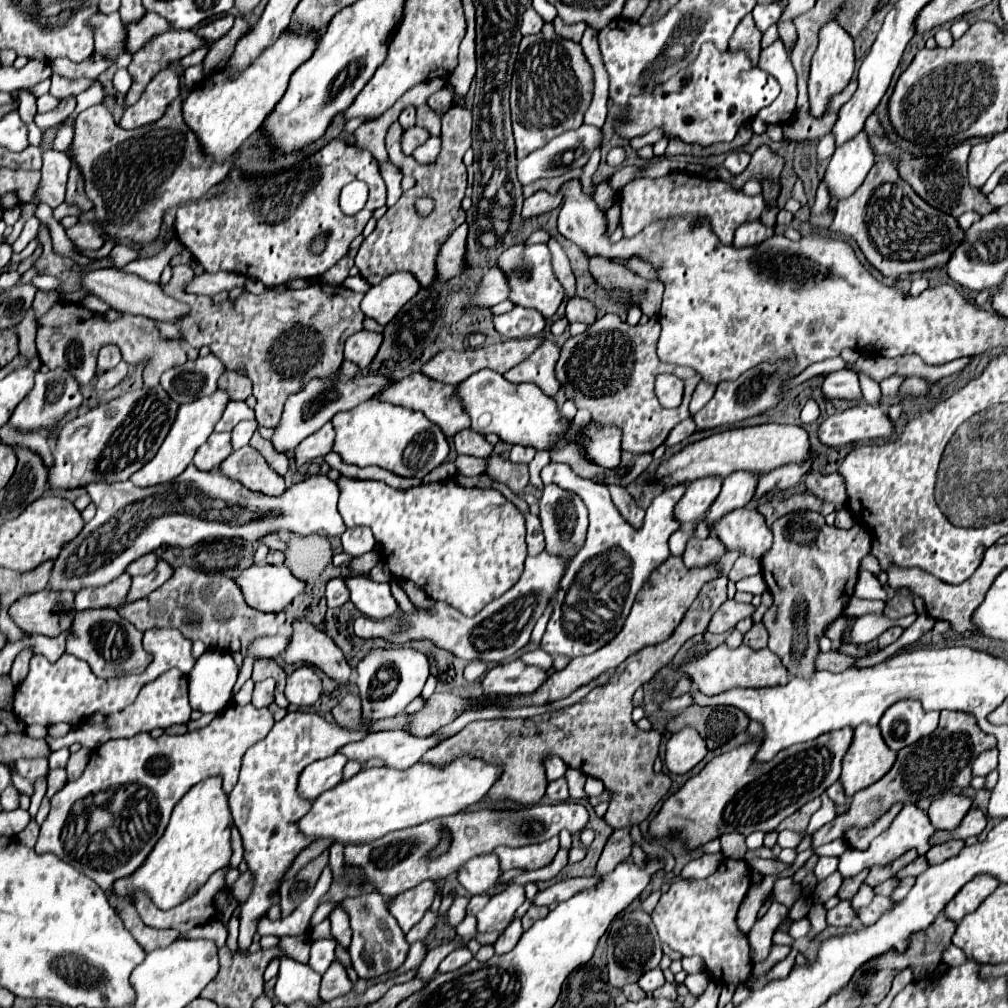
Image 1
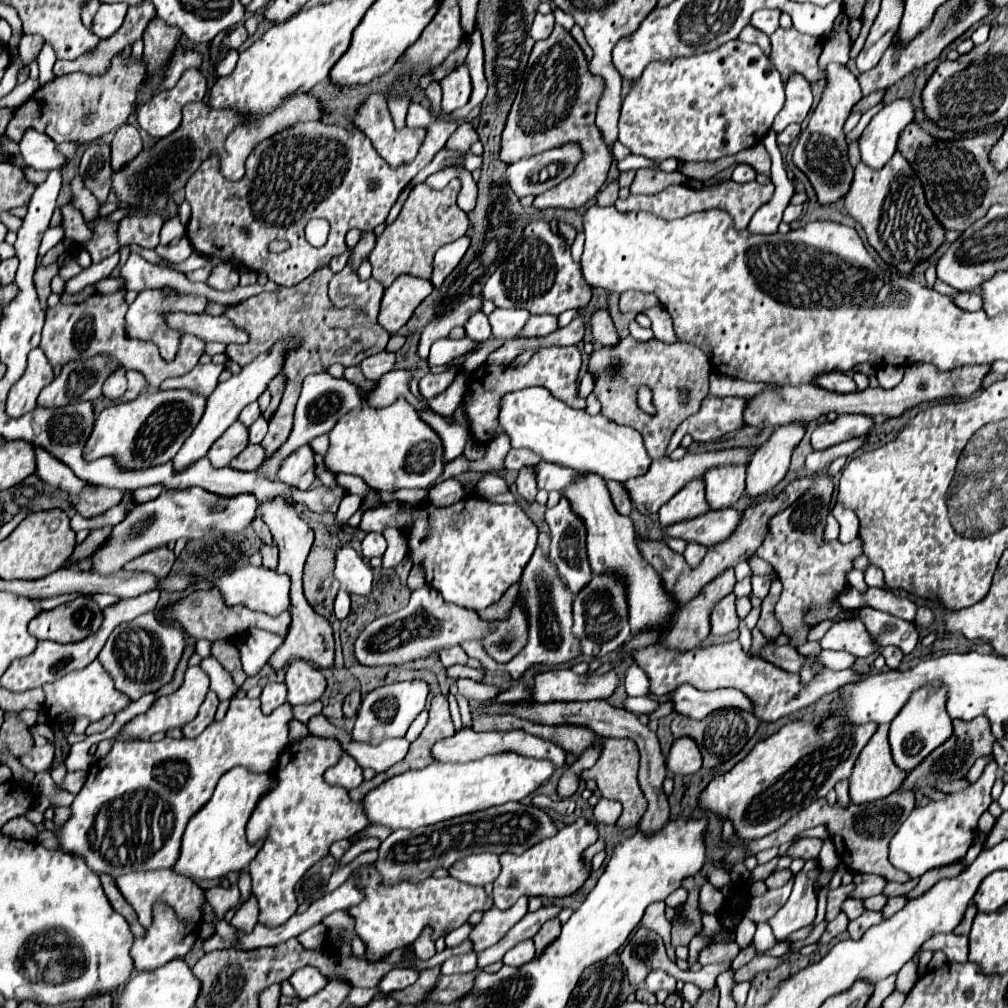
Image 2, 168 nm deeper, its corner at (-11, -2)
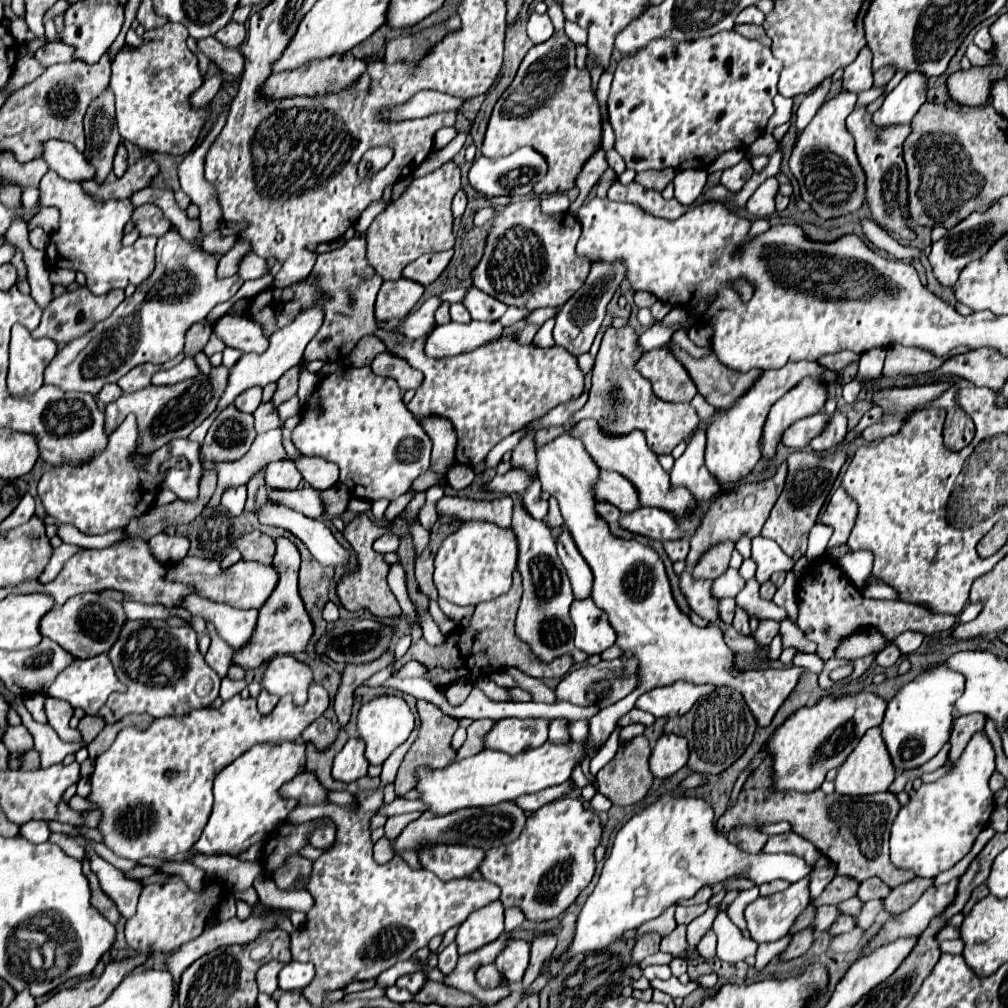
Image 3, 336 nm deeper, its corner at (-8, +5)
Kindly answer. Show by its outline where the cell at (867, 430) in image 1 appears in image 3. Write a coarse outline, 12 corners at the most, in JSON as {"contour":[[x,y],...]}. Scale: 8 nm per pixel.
{"contour":[[820,412],[794,422],[782,444],[804,448],[826,426],[828,414]]}

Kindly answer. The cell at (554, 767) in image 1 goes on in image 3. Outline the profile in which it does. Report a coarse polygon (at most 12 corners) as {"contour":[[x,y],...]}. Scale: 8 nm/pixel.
{"contour":[[504,718],[486,748],[520,754],[548,740],[548,718]]}

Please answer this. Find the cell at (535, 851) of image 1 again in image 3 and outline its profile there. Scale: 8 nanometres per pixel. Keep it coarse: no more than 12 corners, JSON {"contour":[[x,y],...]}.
{"contour":[[576,798],[538,808],[484,880],[526,920],[590,884],[602,824]]}

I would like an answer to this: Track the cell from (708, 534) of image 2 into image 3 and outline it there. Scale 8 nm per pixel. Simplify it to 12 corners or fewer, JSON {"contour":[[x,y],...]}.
{"contour":[[660,508],[624,514],[620,528],[652,540],[692,538],[702,514],[676,522]]}

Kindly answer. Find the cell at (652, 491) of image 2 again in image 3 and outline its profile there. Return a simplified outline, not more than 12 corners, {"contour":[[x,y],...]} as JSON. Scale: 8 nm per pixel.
{"contour":[[600,470],[594,500],[624,514],[640,506],[636,488],[622,474]]}

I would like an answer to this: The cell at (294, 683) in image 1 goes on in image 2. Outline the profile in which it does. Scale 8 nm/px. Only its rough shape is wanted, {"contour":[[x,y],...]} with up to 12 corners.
{"contour":[[287,667],[287,703],[313,703],[325,693],[321,669]]}

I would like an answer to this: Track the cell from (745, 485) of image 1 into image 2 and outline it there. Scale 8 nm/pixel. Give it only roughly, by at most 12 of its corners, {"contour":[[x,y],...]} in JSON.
{"contour":[[803,423],[781,425],[747,465],[745,495],[783,481]]}

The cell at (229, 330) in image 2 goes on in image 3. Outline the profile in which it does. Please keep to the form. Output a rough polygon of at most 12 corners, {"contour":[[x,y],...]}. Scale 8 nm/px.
{"contour":[[226,314],[216,334],[226,346],[262,354],[268,338],[252,318]]}

